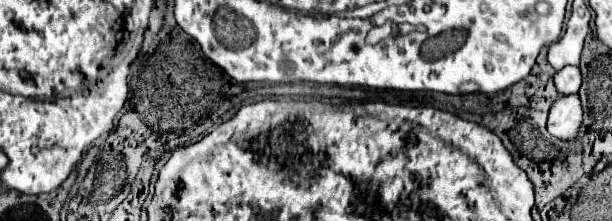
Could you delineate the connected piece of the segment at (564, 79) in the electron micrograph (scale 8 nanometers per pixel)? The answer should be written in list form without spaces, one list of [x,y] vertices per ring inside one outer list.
[[[563,67],[555,73],[555,87],[559,95],[575,95],[581,87],[581,73],[577,67]]]

